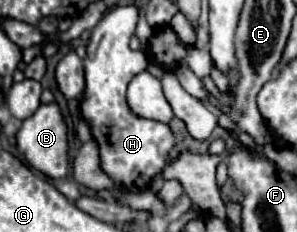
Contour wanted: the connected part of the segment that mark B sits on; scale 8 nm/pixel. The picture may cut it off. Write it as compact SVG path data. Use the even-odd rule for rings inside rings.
M41 103L39 109L27 117L17 133L17 149L27 159L31 167L41 171L43 175L51 179L63 179L69 173L69 155L67 155L67 125L63 121L59 105L53 103Z

